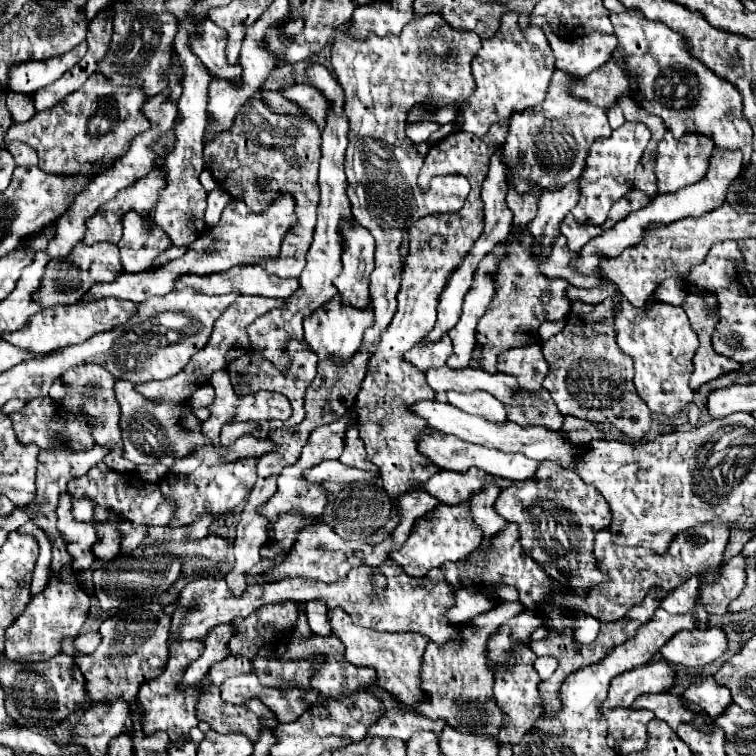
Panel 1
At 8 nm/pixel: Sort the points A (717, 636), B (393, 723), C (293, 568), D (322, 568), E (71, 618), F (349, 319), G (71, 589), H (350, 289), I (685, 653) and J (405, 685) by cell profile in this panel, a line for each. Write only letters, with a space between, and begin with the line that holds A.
A I
B
C D
E G
F
H
J

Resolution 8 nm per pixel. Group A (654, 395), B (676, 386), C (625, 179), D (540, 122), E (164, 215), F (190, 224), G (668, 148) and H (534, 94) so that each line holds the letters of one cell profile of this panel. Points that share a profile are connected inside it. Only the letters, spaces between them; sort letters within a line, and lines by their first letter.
A B
C
D
E F
G
H

